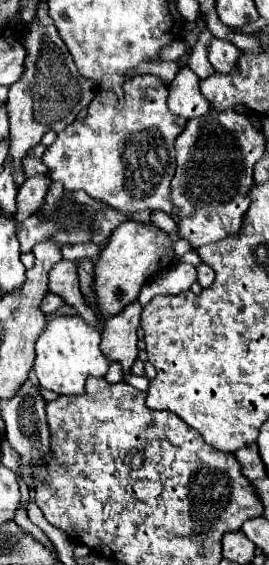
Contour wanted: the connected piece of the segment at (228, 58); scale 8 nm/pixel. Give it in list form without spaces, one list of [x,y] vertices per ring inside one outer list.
[[[217,37],[211,39],[207,53],[209,53],[207,57],[209,57],[211,65],[219,73],[231,73],[231,69],[235,67],[235,61],[239,59],[239,49],[231,41],[217,39]]]

